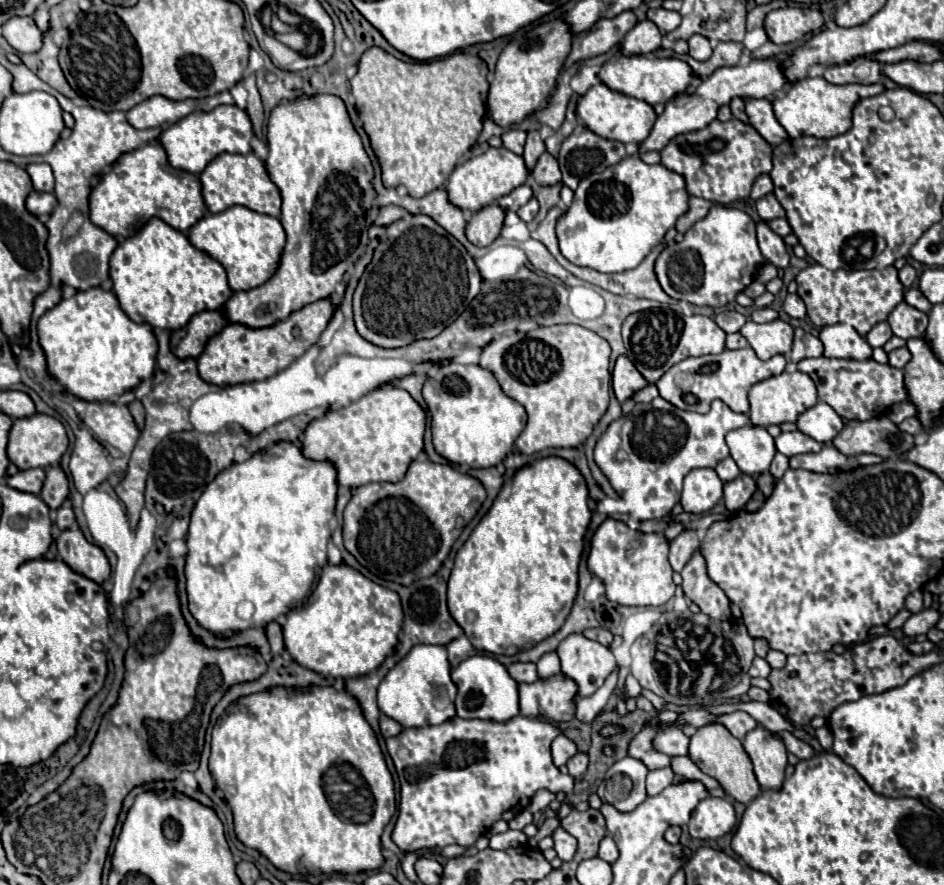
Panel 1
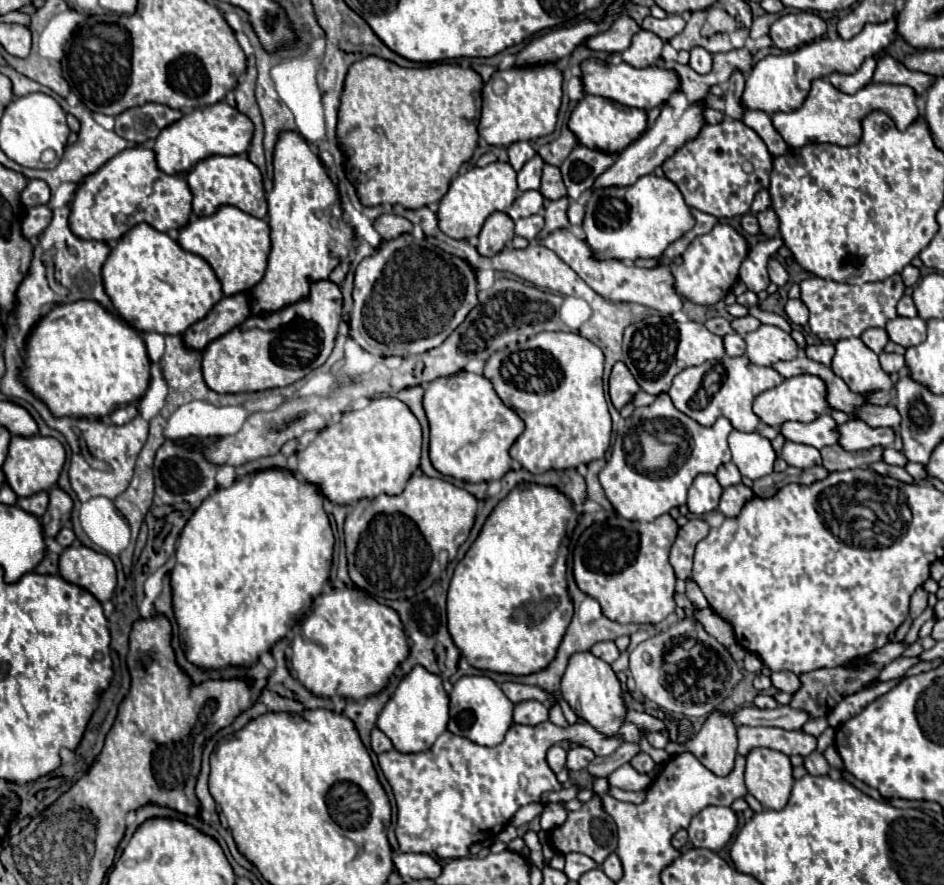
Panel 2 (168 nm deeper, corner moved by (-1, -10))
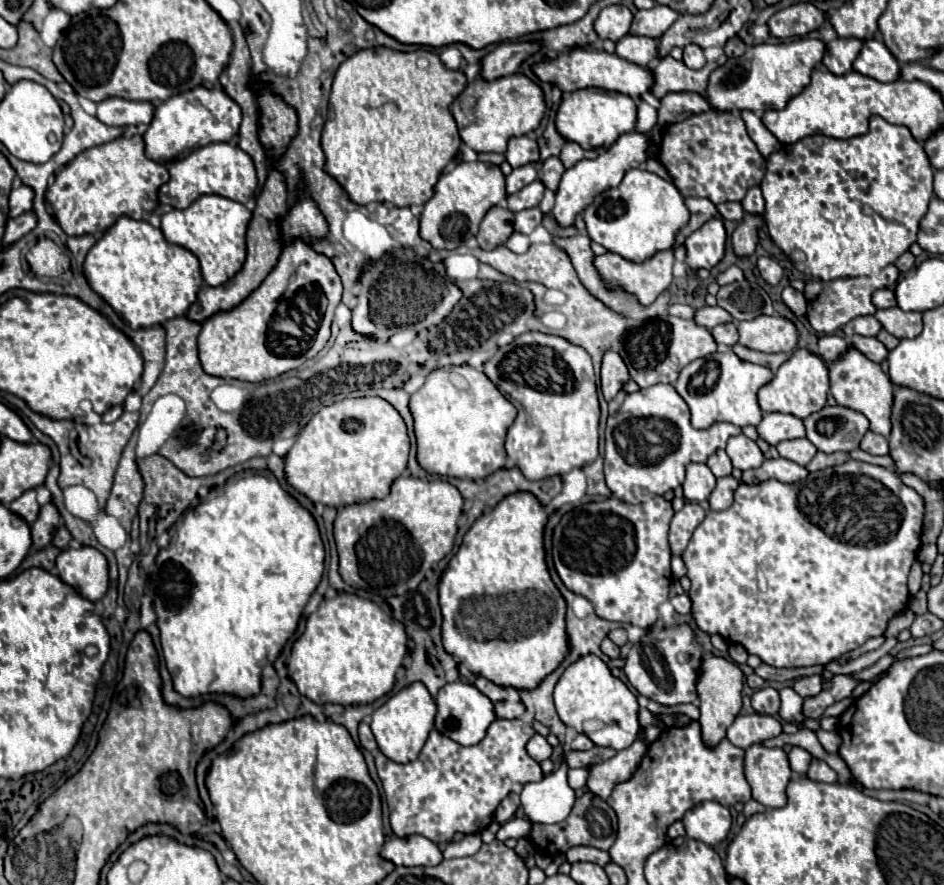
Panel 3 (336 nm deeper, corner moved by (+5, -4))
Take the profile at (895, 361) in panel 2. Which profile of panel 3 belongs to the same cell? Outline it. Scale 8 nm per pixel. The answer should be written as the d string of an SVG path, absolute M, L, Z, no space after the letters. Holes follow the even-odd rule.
M851 336L851 346L855 348L855 350L859 350L861 354L865 354L869 360L873 360L873 362L881 362L881 360L885 360L887 358L887 348L877 340L877 338L867 338L867 336Z

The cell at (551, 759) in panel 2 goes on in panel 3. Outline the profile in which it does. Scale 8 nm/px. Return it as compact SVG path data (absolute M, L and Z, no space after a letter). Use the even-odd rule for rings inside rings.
M535 734L535 736L531 736L531 740L527 742L527 754L535 760L535 762L543 762L543 760L547 760L549 756L551 756L551 746L549 746L549 742L543 738L543 736L539 736L539 734Z

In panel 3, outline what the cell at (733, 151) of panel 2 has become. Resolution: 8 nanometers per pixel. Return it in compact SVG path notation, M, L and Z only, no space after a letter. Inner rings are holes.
M707 110L683 122L667 126L659 146L659 162L669 170L683 196L707 198L713 204L743 200L751 186L759 186L765 174L765 158L745 130L745 122L731 112Z

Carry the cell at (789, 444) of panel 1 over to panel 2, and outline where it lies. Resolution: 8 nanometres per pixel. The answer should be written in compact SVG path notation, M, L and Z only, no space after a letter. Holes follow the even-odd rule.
M789 440L783 444L781 458L783 458L789 466L797 466L797 468L809 468L809 466L821 464L821 454L819 454L817 448L807 446L807 444L789 442Z

